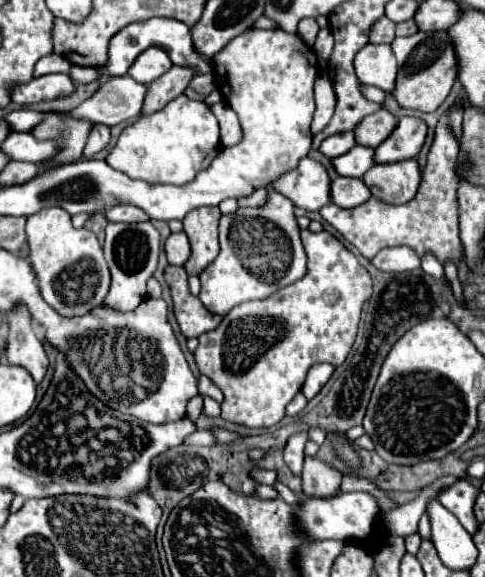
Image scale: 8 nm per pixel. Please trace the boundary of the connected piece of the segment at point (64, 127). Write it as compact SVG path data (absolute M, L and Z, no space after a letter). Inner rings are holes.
M47 112L45 122L39 124L37 128L33 128L33 134L41 140L45 140L45 138L59 140L63 150L51 162L67 164L83 154L89 130L91 130L89 122L75 122L73 118L65 118L59 112Z

